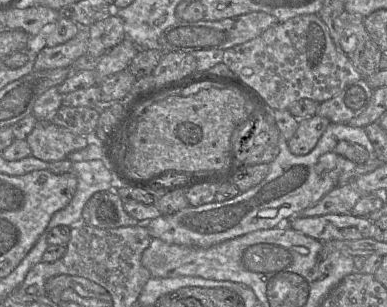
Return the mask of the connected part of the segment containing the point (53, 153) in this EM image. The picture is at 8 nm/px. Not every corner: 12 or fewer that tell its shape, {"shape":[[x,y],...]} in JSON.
{"shape":[[48,119],[38,120],[26,141],[45,162],[84,149],[85,136]]}

